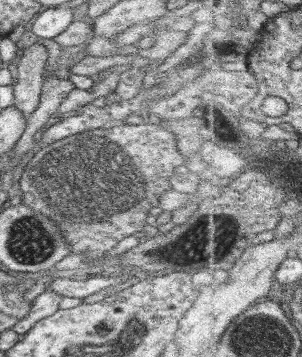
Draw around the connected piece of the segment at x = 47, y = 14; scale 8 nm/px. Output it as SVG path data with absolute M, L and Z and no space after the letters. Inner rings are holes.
M68 6L48 7L35 18L28 32L32 32L35 39L52 39L60 32L63 32L72 20L72 9Z

